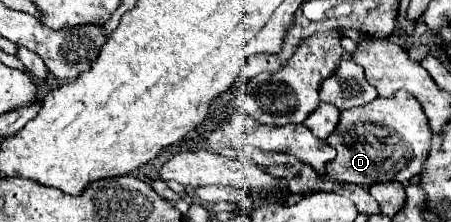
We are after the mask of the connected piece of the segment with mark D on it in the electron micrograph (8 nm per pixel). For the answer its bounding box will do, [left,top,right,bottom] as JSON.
[327,91,431,185]

